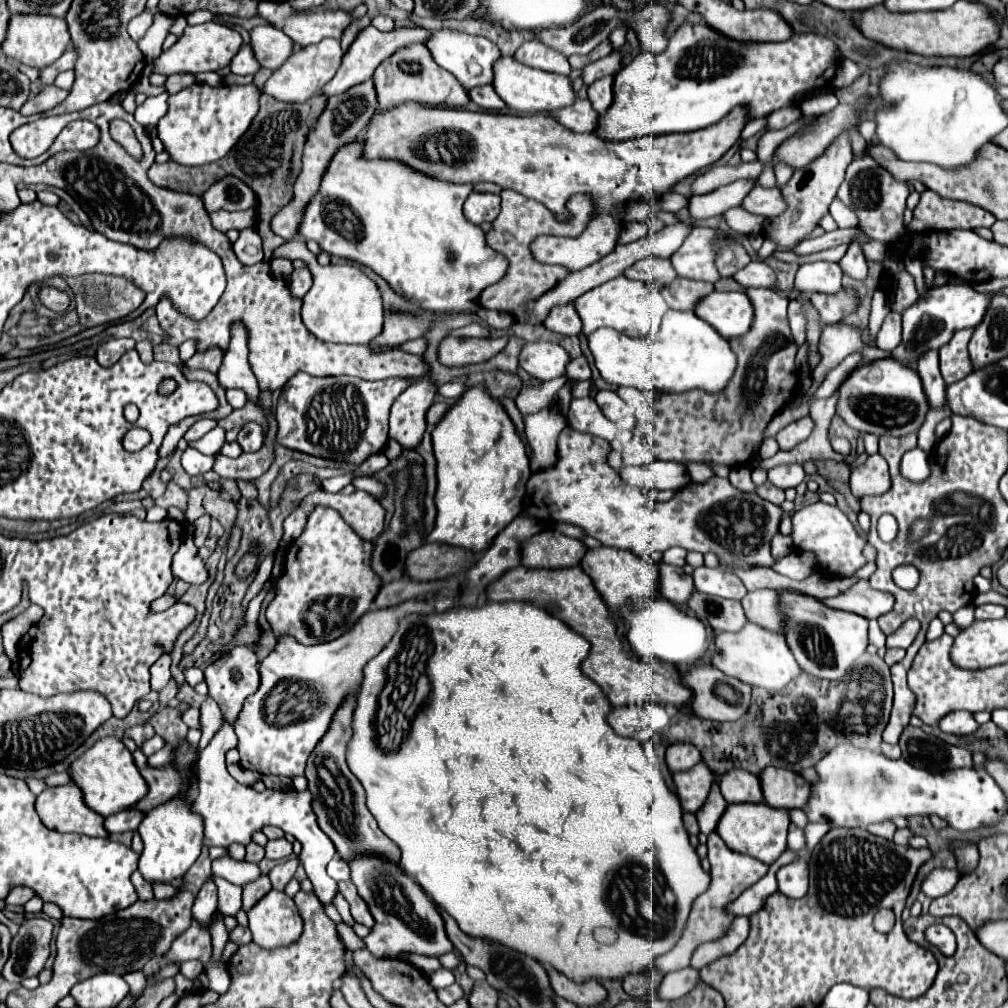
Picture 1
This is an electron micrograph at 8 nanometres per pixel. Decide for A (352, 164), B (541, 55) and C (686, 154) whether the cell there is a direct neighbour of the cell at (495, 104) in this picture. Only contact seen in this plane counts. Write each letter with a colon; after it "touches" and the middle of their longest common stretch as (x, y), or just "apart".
A: apart
B: apart
C: touches (488, 111)

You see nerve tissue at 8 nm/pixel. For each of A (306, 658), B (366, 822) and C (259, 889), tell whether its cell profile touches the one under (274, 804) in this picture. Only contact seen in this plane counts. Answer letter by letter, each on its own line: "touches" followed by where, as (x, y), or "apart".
A: touches (236, 735)
B: touches (318, 823)
C: apart

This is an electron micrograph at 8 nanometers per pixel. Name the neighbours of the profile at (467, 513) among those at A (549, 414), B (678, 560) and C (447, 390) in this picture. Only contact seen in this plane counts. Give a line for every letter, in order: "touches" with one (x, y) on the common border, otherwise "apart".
A: touches (529, 465)
B: apart
C: touches (460, 396)

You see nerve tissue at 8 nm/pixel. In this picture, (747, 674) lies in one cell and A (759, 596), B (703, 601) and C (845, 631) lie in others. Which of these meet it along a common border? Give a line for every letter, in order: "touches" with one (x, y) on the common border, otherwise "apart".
A: touches (764, 627)
B: touches (731, 631)
C: touches (792, 653)

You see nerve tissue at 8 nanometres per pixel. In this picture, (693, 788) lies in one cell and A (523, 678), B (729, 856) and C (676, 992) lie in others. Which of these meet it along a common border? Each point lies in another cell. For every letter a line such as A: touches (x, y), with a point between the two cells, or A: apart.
A: touches (680, 804)
B: apart
C: apart

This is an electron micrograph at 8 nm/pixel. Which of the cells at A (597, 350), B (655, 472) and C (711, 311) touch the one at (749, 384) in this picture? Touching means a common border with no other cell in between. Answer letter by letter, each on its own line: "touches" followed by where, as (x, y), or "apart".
A: touches (707, 390)
B: touches (655, 460)
C: touches (752, 317)

